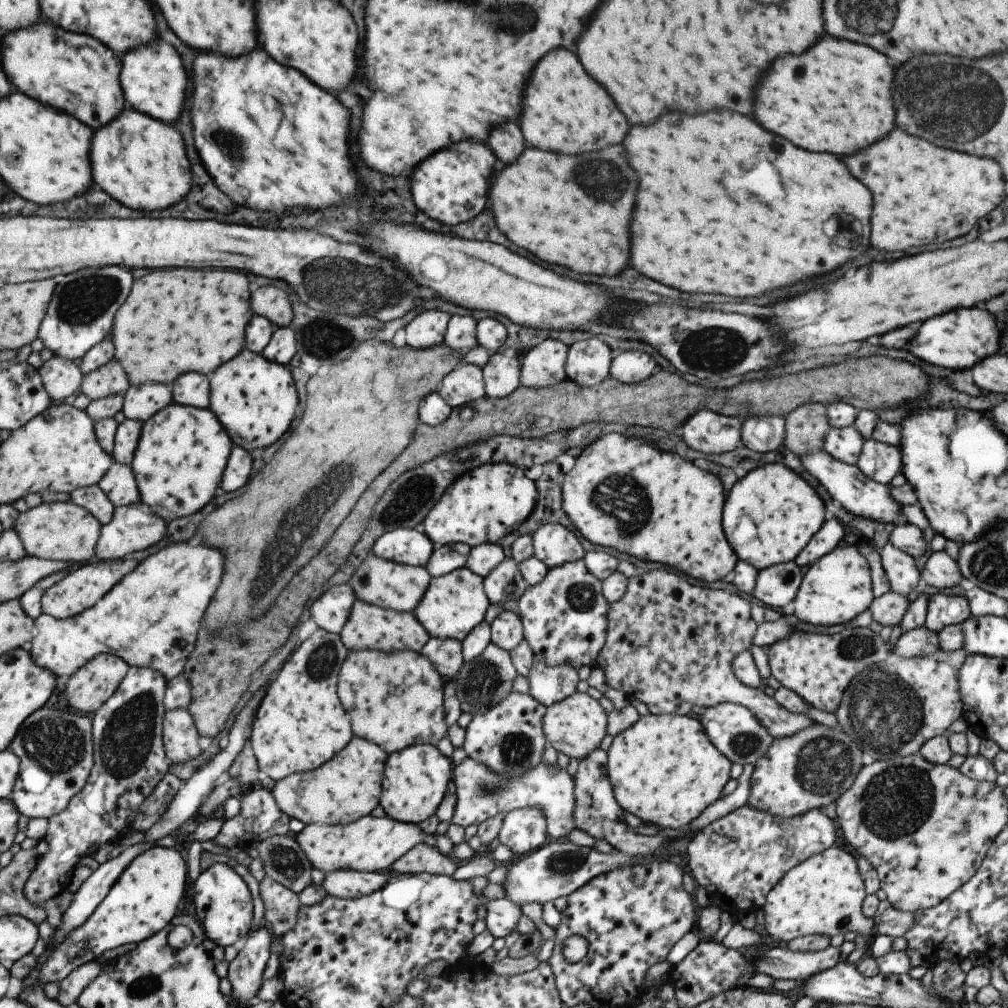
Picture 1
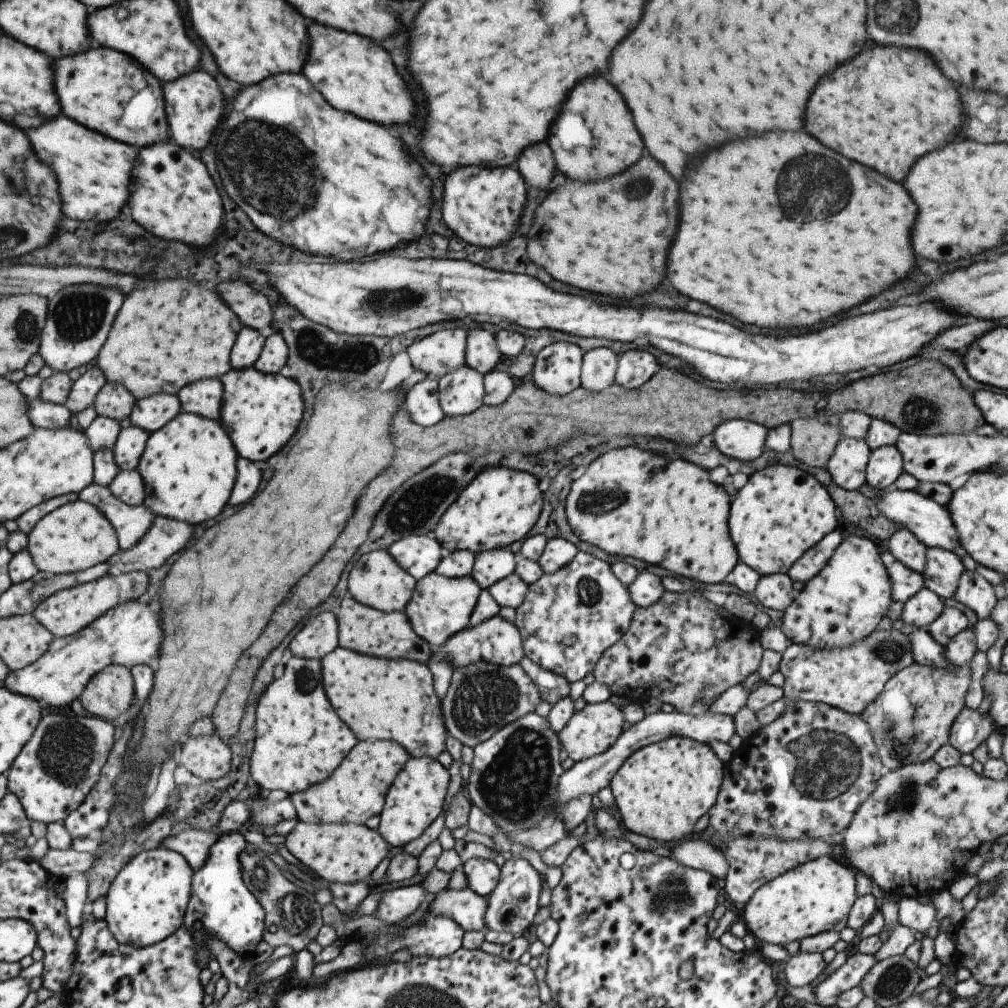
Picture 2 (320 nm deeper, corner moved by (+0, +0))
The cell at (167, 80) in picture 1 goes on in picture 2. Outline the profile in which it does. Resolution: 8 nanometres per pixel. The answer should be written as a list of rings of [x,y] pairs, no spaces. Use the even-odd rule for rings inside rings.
[[[199,70],[161,84],[165,84],[162,97],[169,136],[185,150],[203,150],[209,144],[211,132],[215,130],[223,114],[223,96],[217,88],[217,82],[209,74]]]

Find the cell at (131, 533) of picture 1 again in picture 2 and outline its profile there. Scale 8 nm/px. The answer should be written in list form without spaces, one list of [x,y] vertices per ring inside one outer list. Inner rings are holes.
[[[156,516],[149,530],[145,531],[145,534],[139,538],[135,546],[126,551],[118,550],[108,558],[107,563],[110,566],[108,574],[117,576],[117,574],[126,575],[135,571],[149,572],[153,568],[160,567],[169,556],[183,550],[183,546],[191,538],[191,532],[193,532],[191,528],[192,525],[186,522]]]

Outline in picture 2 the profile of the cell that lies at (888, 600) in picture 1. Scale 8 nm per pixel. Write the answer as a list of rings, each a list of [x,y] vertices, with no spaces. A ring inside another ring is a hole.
[[[923,586],[903,603],[900,619],[917,629],[925,628],[936,619],[943,607],[942,599]]]

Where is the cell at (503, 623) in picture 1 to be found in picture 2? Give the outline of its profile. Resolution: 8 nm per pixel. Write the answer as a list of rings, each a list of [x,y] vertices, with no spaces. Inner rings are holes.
[[[498,615],[492,616],[474,627],[465,627],[449,637],[442,645],[432,648],[431,652],[438,655],[443,661],[448,661],[453,671],[467,665],[483,661],[495,666],[508,667],[524,657],[520,632],[517,627]]]

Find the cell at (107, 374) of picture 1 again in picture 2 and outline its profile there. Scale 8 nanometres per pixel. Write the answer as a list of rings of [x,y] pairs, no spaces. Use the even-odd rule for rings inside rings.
[[[106,382],[95,396],[93,408],[97,415],[117,422],[130,415],[136,398],[123,386]]]

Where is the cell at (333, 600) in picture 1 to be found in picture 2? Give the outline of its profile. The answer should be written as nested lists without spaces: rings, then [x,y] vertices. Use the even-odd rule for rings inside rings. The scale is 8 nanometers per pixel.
[[[335,613],[314,614],[307,626],[303,626],[288,642],[286,648],[291,656],[320,660],[338,646]]]

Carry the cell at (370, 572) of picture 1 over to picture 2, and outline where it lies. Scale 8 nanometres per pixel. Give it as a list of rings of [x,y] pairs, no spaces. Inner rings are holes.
[[[377,549],[358,556],[349,569],[346,587],[347,594],[353,600],[386,613],[404,610],[416,580],[392,559],[386,549]]]

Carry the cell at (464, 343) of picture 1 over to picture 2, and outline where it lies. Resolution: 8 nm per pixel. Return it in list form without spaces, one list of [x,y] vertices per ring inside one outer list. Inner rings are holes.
[[[481,329],[466,330],[465,362],[470,368],[482,374],[493,370],[502,354],[496,345],[494,335]]]

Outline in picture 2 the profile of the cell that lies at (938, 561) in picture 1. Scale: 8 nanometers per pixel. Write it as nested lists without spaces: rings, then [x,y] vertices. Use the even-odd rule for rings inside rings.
[[[964,570],[954,592],[955,600],[973,610],[977,620],[987,619],[998,601],[993,594],[993,585],[976,571]]]

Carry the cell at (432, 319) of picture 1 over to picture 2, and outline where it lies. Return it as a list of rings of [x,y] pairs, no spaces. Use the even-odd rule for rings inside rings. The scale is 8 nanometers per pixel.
[[[460,328],[437,331],[415,339],[405,351],[415,370],[439,378],[466,364],[466,336]]]

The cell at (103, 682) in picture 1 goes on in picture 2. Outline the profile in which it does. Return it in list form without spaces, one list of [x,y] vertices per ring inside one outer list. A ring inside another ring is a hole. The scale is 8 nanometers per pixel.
[[[109,665],[93,675],[77,698],[82,707],[103,720],[113,720],[134,702],[134,684],[130,669]]]

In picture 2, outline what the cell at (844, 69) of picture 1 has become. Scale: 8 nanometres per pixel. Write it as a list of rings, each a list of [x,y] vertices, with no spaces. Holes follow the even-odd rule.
[[[871,46],[817,82],[805,111],[805,130],[841,156],[899,182],[917,158],[951,142],[961,120],[963,108],[953,84],[925,52]]]

